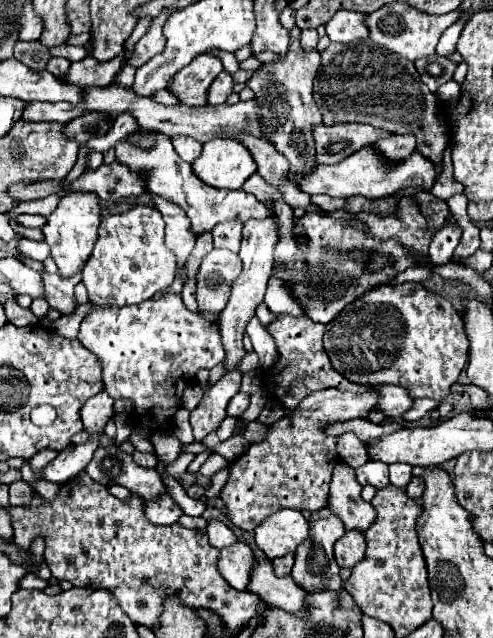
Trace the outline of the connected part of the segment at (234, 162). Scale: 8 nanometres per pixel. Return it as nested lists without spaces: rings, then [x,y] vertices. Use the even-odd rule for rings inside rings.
[[[233,138],[205,142],[201,156],[193,162],[193,172],[213,188],[241,188],[255,170],[251,152]]]

